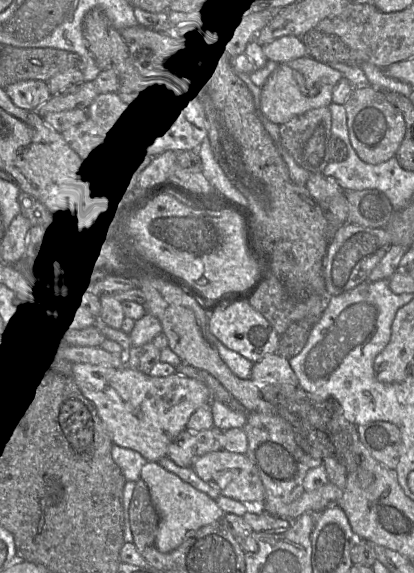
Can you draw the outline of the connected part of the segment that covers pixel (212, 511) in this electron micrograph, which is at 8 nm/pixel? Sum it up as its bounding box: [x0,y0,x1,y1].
[140,462,224,553]

